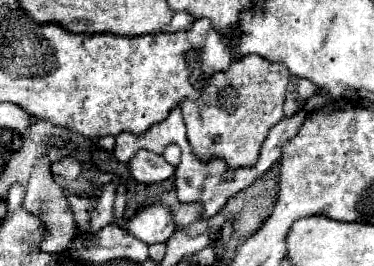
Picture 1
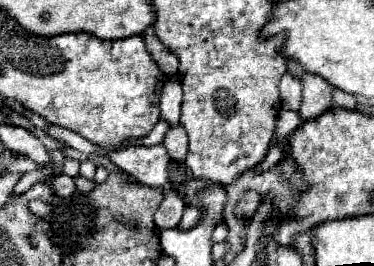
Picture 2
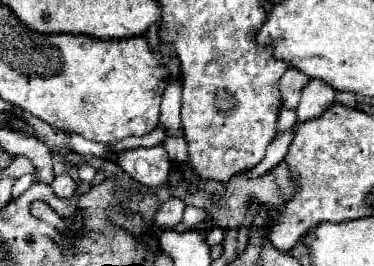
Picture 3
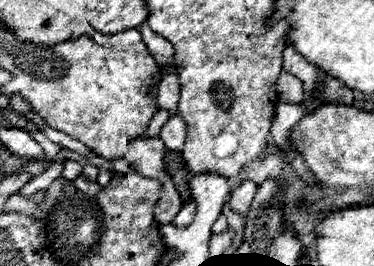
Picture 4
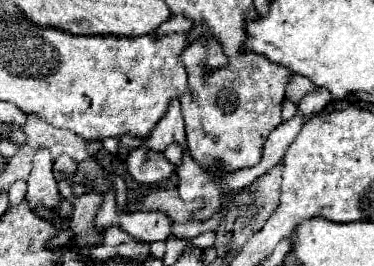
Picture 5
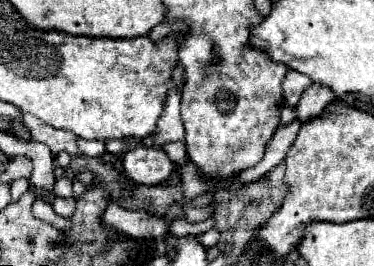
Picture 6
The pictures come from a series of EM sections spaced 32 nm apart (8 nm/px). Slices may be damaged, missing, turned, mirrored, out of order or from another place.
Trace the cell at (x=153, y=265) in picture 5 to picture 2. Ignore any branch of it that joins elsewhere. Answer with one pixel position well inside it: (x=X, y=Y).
(x=166, y=264)

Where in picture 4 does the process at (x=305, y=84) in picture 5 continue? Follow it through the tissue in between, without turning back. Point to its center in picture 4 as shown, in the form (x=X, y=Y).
(x=291, y=90)

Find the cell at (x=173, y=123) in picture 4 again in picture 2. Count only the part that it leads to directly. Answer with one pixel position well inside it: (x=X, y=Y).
(x=176, y=142)

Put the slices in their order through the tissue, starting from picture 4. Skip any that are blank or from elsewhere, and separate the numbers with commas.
4, 2, 3, 6, 5, 1

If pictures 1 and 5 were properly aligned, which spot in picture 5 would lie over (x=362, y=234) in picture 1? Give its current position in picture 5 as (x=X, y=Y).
(x=362, y=234)

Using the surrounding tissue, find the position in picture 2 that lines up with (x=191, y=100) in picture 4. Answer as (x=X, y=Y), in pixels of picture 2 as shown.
(x=193, y=106)

